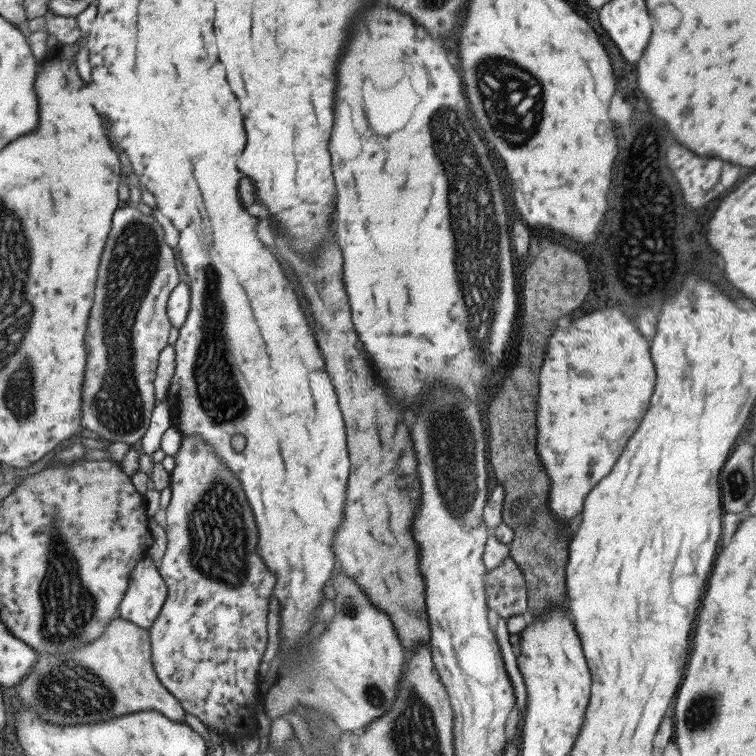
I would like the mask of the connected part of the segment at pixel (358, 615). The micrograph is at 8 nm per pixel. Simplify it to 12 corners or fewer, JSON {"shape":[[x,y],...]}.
{"shape":[[345,572],[307,662],[263,697],[341,732],[393,706],[405,666],[393,624]]}

